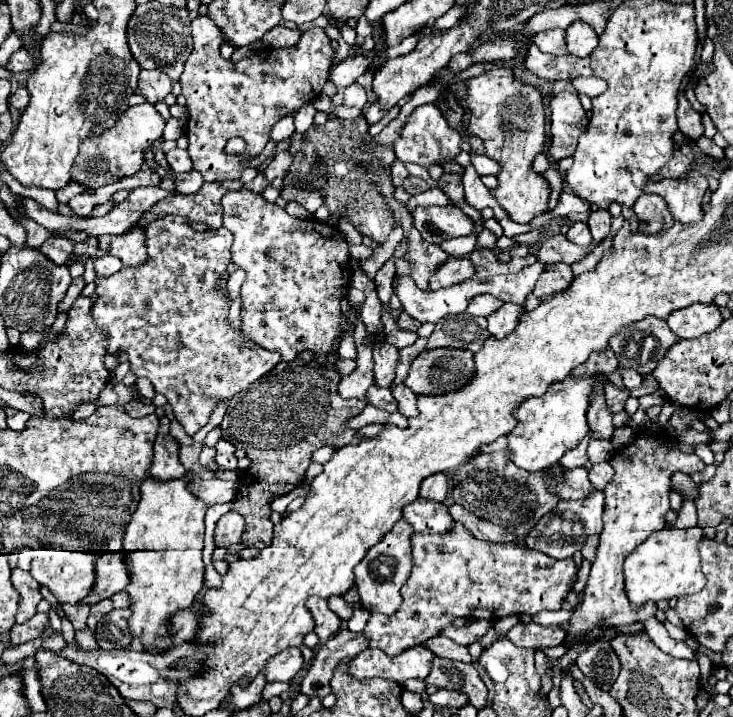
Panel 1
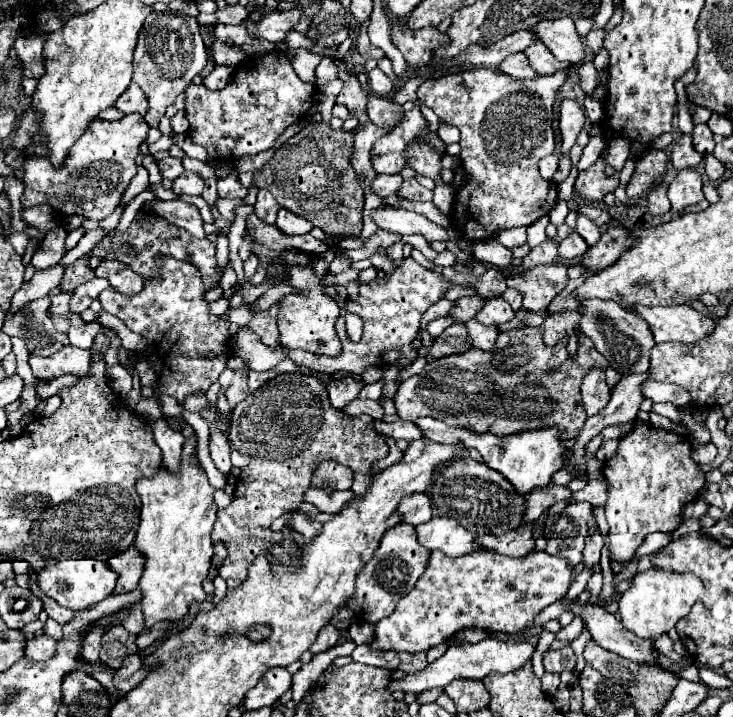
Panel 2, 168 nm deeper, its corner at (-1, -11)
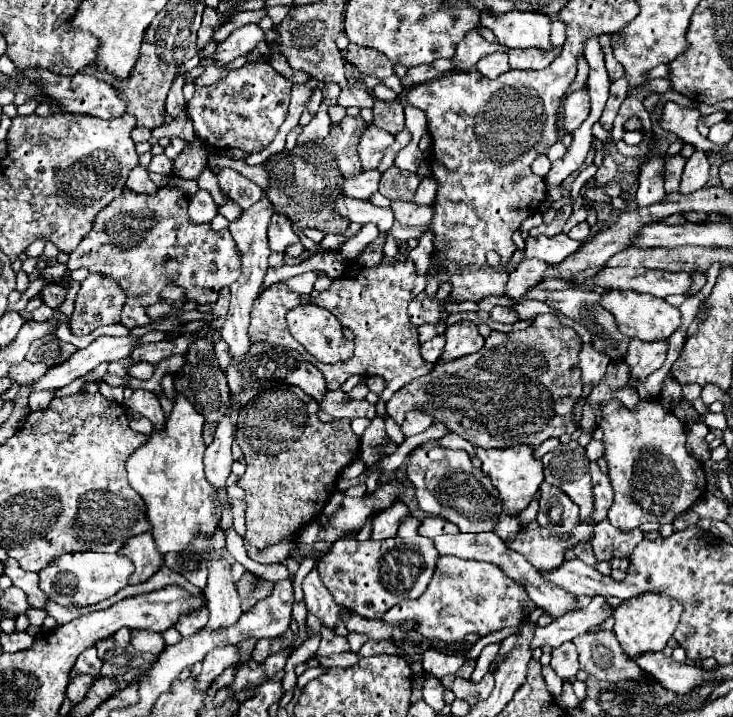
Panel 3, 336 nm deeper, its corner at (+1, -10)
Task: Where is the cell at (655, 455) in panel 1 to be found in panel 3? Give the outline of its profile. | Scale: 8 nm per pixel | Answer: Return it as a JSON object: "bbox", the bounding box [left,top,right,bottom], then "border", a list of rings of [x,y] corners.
{"bbox":[596,399,706,531],"border":[[[610,399],[602,403],[596,425],[604,431],[604,455],[614,487],[614,503],[608,511],[614,527],[630,531],[644,523],[672,523],[706,493],[704,467],[686,451],[686,425],[666,411],[660,399],[638,401],[632,409]]]}

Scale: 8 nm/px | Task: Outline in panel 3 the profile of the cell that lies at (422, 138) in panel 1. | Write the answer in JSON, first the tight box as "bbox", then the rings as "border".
{"bbox":[358,125,394,169],"border":[[[368,125],[362,135],[360,135],[360,143],[358,143],[358,155],[360,155],[360,163],[364,169],[376,169],[384,149],[390,147],[394,143],[394,135],[390,135],[388,131],[376,127],[376,125]]]}

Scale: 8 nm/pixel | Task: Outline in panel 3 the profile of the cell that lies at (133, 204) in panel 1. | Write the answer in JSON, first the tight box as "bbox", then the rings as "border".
{"bbox":[188,191,220,223],"border":[[[198,191],[190,199],[188,215],[190,215],[190,221],[194,223],[210,223],[218,215],[218,209],[220,205],[214,201],[214,197],[208,191]]]}

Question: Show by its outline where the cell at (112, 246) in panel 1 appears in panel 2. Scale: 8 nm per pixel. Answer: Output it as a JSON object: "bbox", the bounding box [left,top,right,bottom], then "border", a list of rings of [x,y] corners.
{"bbox":[96,260,144,294],"border":[[[102,260],[100,266],[96,268],[96,276],[102,276],[110,282],[110,286],[118,288],[122,294],[138,294],[144,288],[144,278],[136,272],[132,272],[132,268],[128,268],[128,264],[120,264],[116,260]]]}

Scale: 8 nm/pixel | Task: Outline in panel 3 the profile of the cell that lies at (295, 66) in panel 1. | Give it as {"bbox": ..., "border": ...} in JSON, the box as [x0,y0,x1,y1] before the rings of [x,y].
{"bbox":[186,61,292,153],"border":[[[268,61],[246,63],[240,69],[232,69],[224,79],[196,89],[194,97],[186,105],[198,139],[206,141],[210,147],[236,147],[246,153],[264,151],[278,127],[284,123],[290,103],[292,83],[278,75]]]}

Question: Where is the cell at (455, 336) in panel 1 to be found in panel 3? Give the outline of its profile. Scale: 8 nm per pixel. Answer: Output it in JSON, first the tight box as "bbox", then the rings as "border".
{"bbox":[420,335,444,363],"border":[[[436,335],[434,339],[424,341],[424,343],[420,345],[420,355],[422,355],[424,361],[436,363],[438,357],[442,355],[442,347],[444,347],[444,335]]]}

